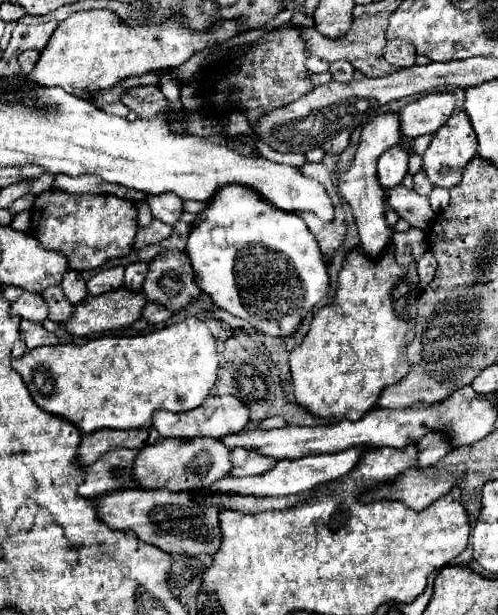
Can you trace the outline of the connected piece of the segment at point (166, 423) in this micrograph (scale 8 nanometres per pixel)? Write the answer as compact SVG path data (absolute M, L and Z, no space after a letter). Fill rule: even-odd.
M234 395L224 397L206 397L206 401L192 411L186 413L170 413L170 411L158 411L154 413L154 429L160 433L160 437L224 437L230 433L242 431L250 421L248 407Z

